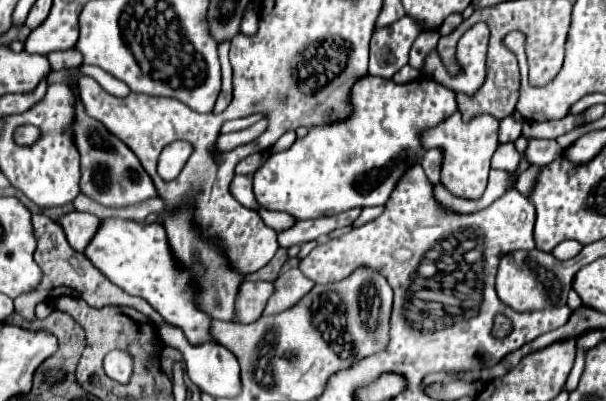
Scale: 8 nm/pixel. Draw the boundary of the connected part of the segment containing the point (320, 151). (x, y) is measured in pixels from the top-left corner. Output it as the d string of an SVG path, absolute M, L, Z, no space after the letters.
M378 76L354 84L352 104L352 116L332 126L312 128L306 138L298 138L286 152L272 154L254 172L254 196L262 208L306 220L350 208L382 206L402 172L424 156L418 136L458 108L454 92L434 80L396 84Z

